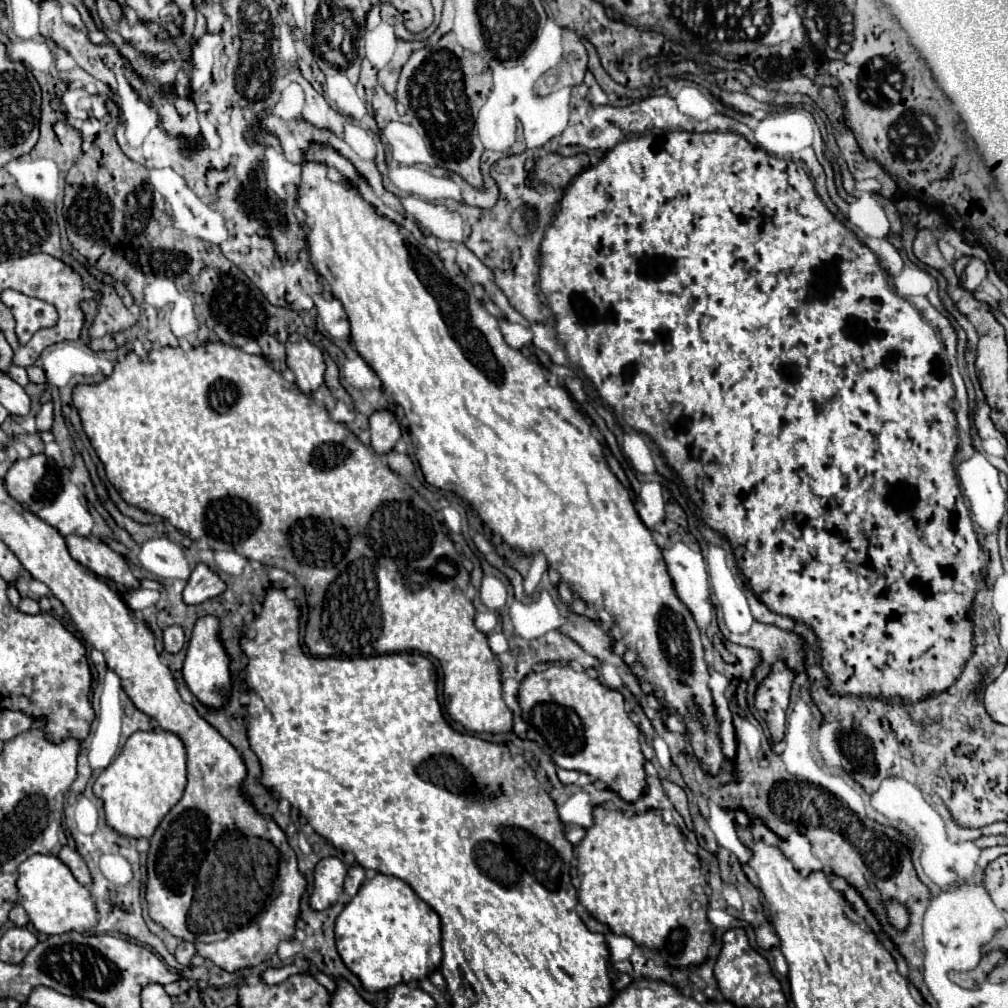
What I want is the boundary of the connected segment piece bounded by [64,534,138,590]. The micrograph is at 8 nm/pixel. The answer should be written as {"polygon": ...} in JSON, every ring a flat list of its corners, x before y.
{"polygon":[[76,534,66,536,64,540,68,544,72,558,78,560,82,566,90,568,102,578,112,580,116,586,120,586,120,590,138,588,138,578,132,574,124,556,110,550,104,542,94,540,94,538,82,538]]}

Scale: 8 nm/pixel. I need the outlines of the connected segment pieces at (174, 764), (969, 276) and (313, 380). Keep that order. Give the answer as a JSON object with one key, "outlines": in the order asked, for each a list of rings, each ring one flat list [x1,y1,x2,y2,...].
{"outlines":[[[164,730,134,732,120,756,96,778,92,790,104,804,106,824,122,836,150,838,186,788,186,750,182,740]],[[960,258,954,262,956,274,960,278,960,286,968,292,974,292,976,286,986,278,986,266,980,258]],[[290,336,286,344,286,362,288,370,294,372,296,376,296,386,304,394,312,394,314,390,320,388,324,382,324,356,318,346,308,342,304,336]]]}

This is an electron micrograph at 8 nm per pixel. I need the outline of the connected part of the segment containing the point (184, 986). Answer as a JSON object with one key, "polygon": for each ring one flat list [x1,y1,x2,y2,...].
{"polygon":[[178,980,178,982,166,984,166,986,164,986,164,990,166,990,166,994,174,1000,174,998,178,998,180,994,188,992,188,990,190,990,190,984,188,984,188,980]]}

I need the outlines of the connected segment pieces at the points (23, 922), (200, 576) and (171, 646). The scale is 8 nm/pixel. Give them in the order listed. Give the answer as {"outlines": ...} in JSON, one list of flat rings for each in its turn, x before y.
{"outlines":[[[14,904,14,908,10,910,10,920,12,920,16,926,20,926,20,928,28,926,28,914,26,914,26,910,24,910,20,904]],[[198,564,184,588,184,602,186,604,202,604,208,598,214,598,226,590,226,584,220,580,218,574,214,574,206,564]],[[168,626,164,630,164,648,166,648,166,652,176,654,176,652,182,650,182,646,184,646,184,632,182,632,182,628,180,626]]]}

